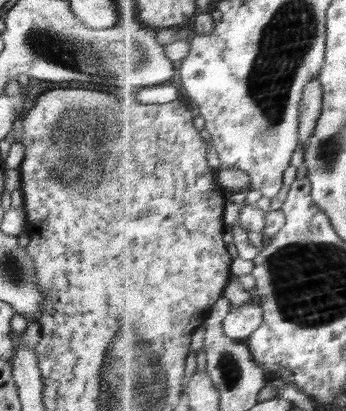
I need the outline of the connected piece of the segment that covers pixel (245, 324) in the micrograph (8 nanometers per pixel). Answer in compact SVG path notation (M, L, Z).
M249 302L232 309L225 321L227 336L246 342L264 323L265 312L262 304Z

